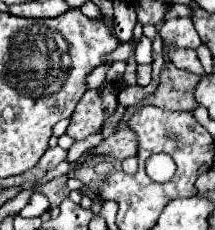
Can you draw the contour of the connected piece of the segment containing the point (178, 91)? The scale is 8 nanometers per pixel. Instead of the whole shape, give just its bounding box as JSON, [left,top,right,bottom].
[143,64,199,110]

